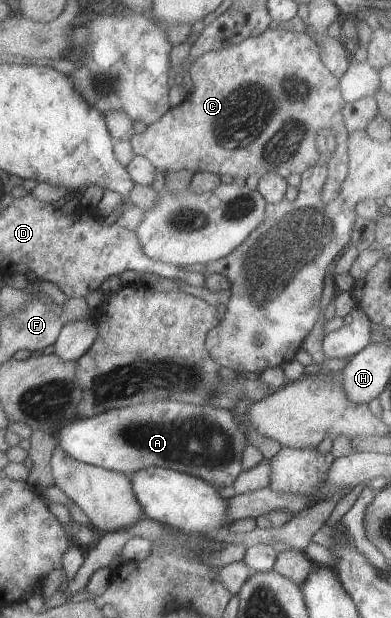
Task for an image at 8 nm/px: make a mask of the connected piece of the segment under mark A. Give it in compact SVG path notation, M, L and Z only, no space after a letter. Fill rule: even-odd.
M176 400L114 408L91 418L76 417L54 435L58 446L85 464L129 475L140 468L160 466L200 478L217 489L233 485L242 471L242 452L248 445L230 410Z

